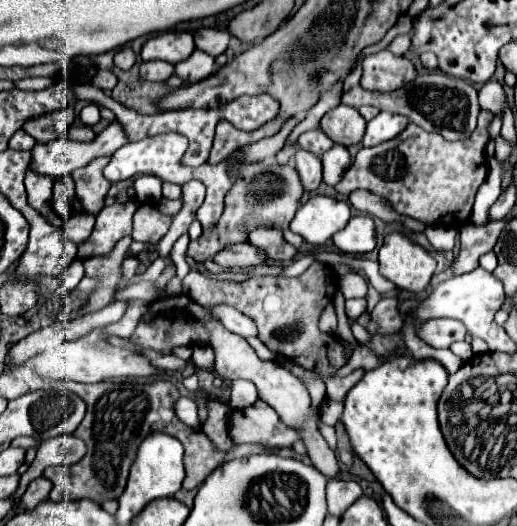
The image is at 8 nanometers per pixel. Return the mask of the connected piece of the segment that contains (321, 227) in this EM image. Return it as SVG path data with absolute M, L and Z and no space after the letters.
M313 196L299 206L291 220L291 230L313 246L325 244L335 232L343 230L351 218L351 210L345 202L329 196Z

